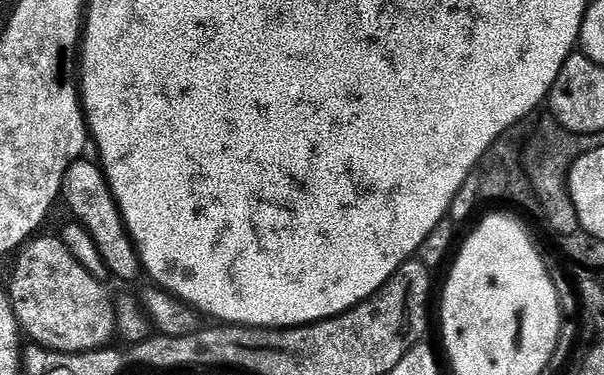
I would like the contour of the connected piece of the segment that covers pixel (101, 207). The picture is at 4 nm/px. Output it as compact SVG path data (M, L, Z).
M80 160L65 172L63 181L62 201L67 201L69 209L75 213L74 221L91 233L101 256L107 265L107 273L113 279L120 278L123 282L135 282L144 273L143 261L139 259L139 250L127 233L127 226L119 211L117 200L113 196L107 176L98 161Z

